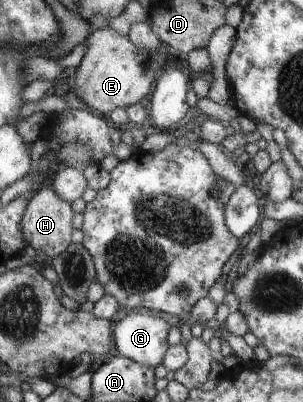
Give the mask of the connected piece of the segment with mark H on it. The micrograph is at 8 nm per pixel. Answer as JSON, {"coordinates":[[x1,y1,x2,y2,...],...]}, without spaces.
{"coordinates":[[53,187,40,189,27,203,26,213,23,214,23,235,34,254,38,251,45,253,48,259,64,253,72,243,72,204,62,199]]}

